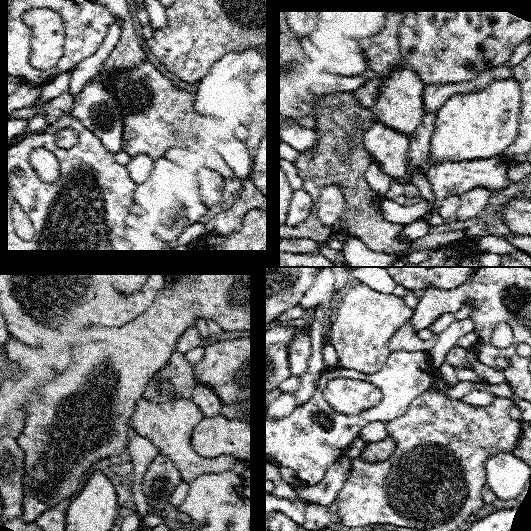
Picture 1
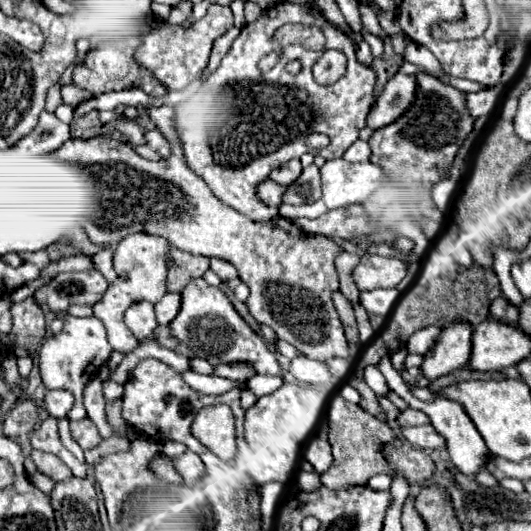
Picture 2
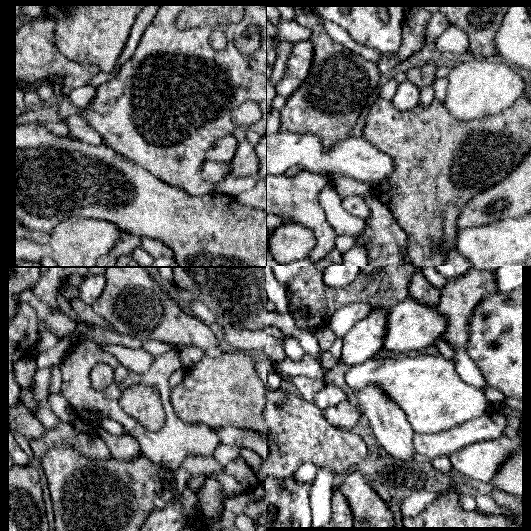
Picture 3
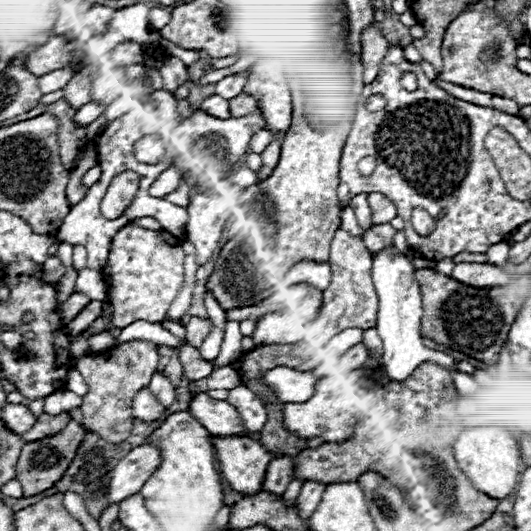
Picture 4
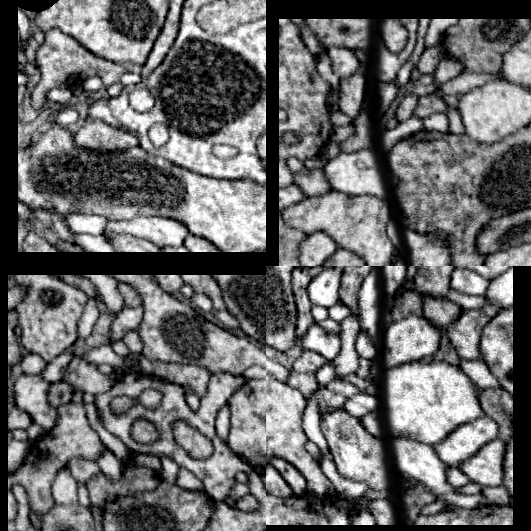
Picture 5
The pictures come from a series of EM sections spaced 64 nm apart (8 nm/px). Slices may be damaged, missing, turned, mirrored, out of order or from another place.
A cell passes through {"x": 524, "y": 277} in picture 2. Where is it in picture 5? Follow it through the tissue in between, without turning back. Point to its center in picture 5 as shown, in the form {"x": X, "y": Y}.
{"x": 467, "y": 282}

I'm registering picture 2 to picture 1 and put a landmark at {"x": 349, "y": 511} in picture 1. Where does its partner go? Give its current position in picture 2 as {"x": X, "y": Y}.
{"x": 102, "y": 460}

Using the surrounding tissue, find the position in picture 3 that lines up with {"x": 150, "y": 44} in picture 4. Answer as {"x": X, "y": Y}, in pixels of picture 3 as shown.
{"x": 15, "y": 344}

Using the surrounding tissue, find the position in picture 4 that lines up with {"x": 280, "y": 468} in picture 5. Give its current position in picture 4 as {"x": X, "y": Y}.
{"x": 85, "y": 309}

